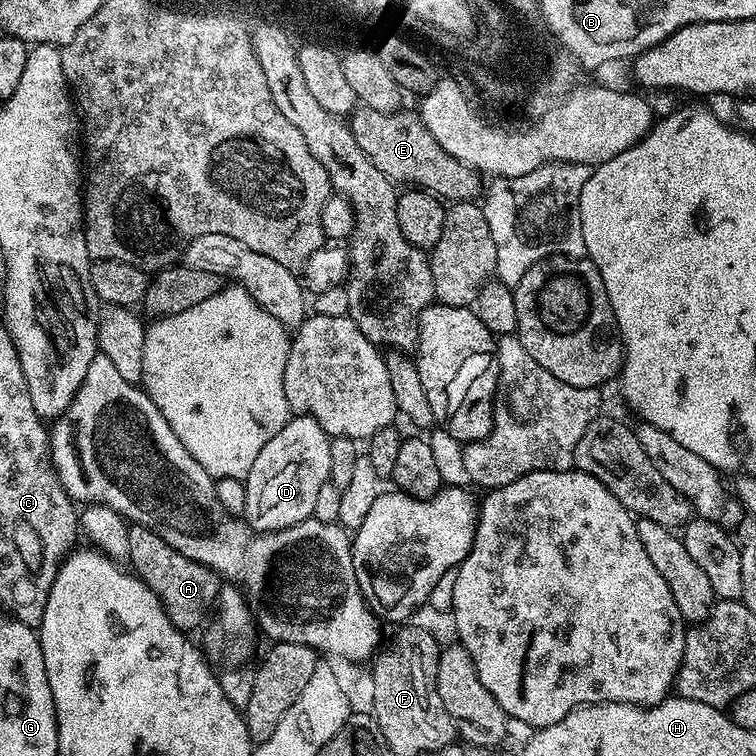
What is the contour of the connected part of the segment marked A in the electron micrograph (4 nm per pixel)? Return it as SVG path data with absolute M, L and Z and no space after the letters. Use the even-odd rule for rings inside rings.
M132 524L128 533L130 534L130 554L127 563L131 571L139 576L146 586L150 586L150 590L158 594L164 613L168 615L170 622L181 632L191 633L191 628L196 628L203 622L208 607L211 604L213 607L217 603L222 587L221 577L216 575L213 568L178 554L178 550L174 550L174 546L158 538L154 530L143 528L141 524Z

